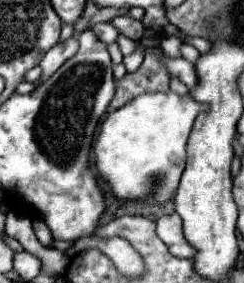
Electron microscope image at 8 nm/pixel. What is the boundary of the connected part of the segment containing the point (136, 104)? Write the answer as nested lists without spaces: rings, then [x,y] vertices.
[[[158,91],[138,95],[124,107],[108,113],[94,143],[94,157],[114,197],[144,199],[156,205],[172,199],[186,163],[188,135],[194,119],[204,109],[208,109],[208,105],[198,103],[190,93],[178,95],[174,91]]]

